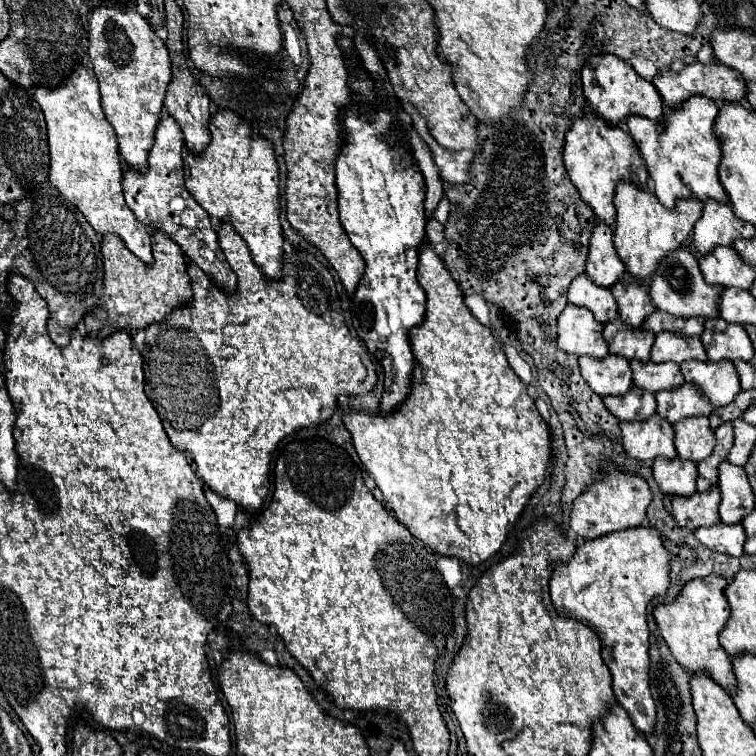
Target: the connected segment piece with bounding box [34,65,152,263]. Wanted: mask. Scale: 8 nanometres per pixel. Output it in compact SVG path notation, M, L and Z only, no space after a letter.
M78 65L78 69L74 69L58 89L36 85L34 99L42 107L48 127L50 183L58 187L64 199L72 201L84 213L96 233L118 235L136 257L144 263L152 263L152 237L124 203L116 133L100 107L100 91L94 71L88 65Z

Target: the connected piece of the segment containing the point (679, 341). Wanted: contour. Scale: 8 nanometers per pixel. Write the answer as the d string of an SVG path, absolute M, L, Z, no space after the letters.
M656 333L656 341L652 345L652 357L650 361L654 363L664 363L664 361L706 361L706 351L702 349L700 337L678 337L676 333Z

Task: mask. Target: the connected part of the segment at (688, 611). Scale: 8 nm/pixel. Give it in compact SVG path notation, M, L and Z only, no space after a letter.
M718 575L692 579L682 587L680 595L672 603L658 603L654 607L654 617L658 623L660 635L668 643L676 661L686 671L690 673L706 671L716 683L732 691L736 687L736 679L732 673L730 657L726 657L726 651L718 643L718 633L724 629L730 617L730 607L724 597L724 587L726 587L726 579Z

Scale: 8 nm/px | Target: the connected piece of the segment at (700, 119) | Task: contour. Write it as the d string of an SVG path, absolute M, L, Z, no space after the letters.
M694 95L686 99L678 109L670 111L662 125L658 121L650 121L648 117L628 117L626 127L634 141L640 147L642 159L646 161L650 183L662 205L672 209L678 199L716 199L728 201L728 195L718 179L720 165L720 143L714 135L714 121L718 115L718 107L706 95Z

